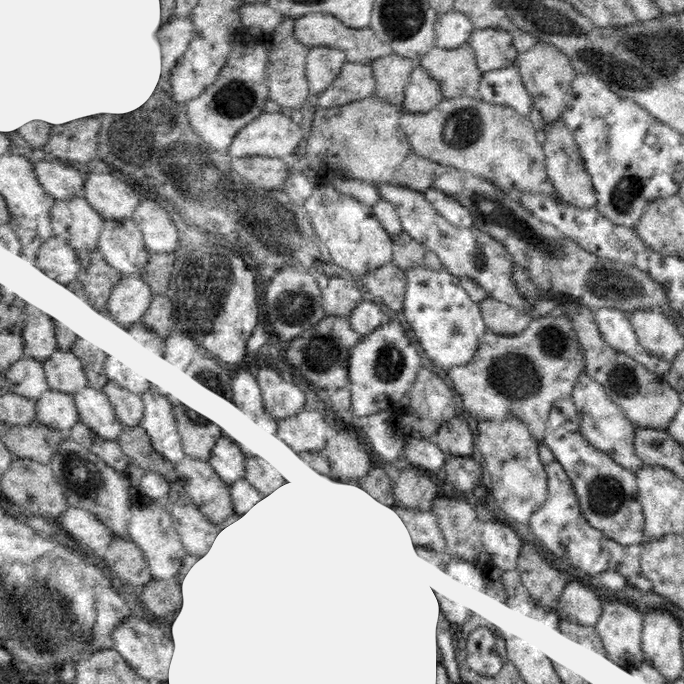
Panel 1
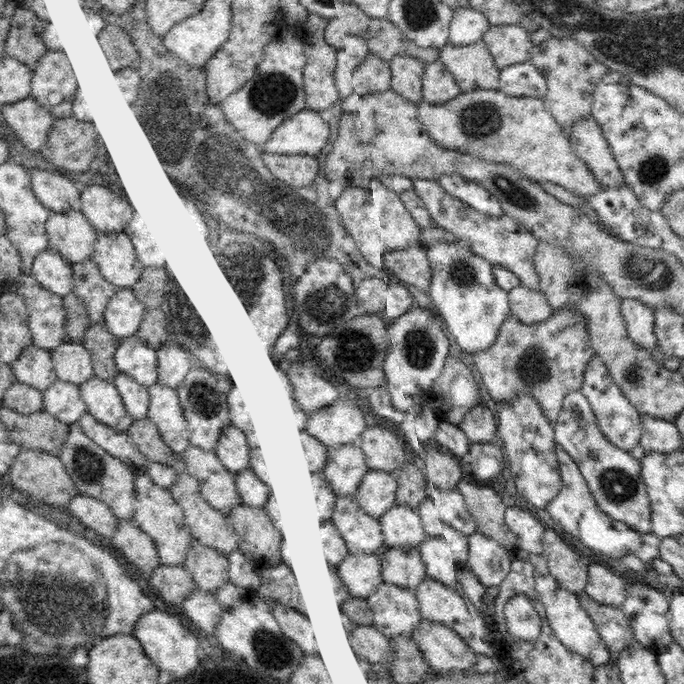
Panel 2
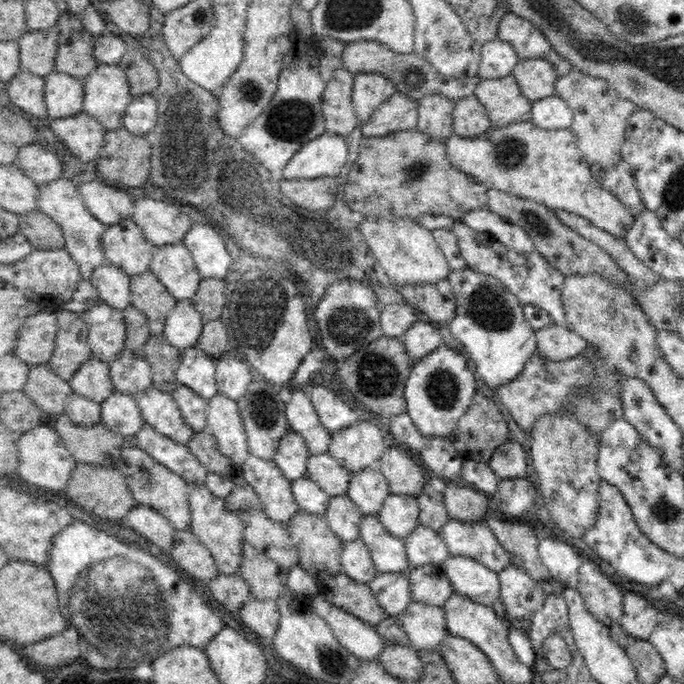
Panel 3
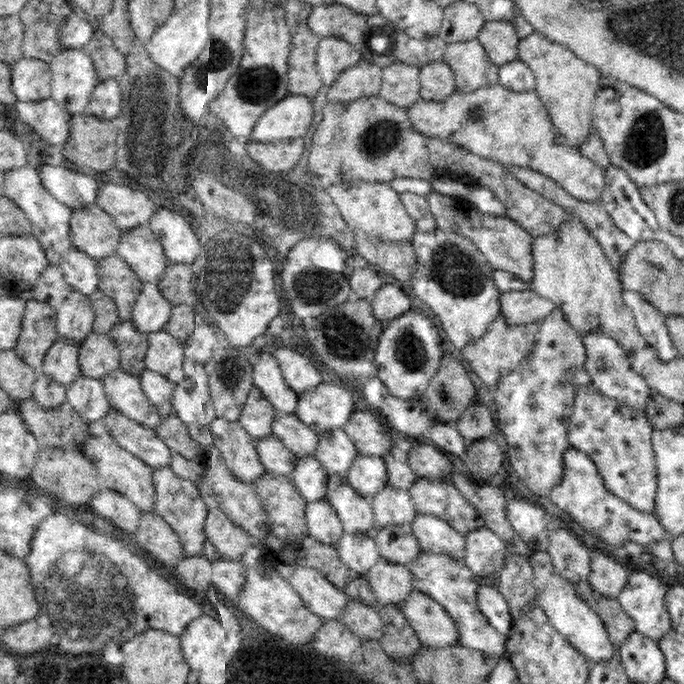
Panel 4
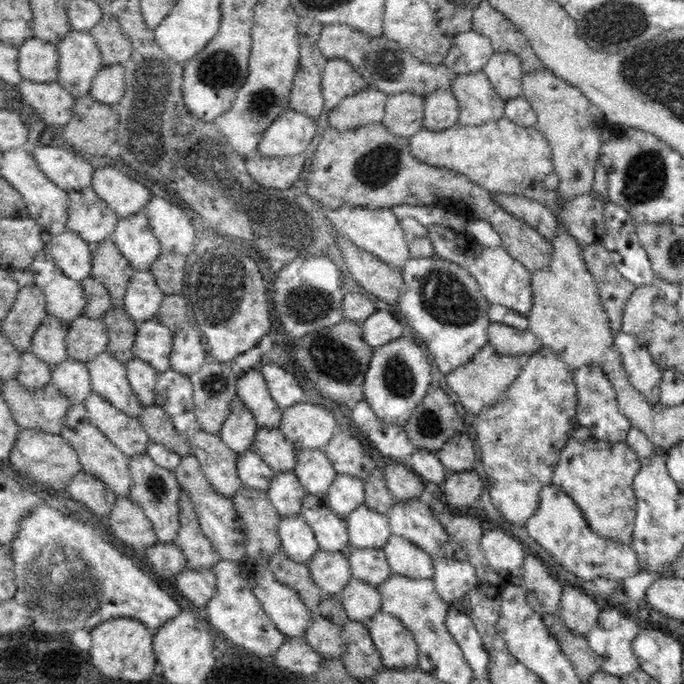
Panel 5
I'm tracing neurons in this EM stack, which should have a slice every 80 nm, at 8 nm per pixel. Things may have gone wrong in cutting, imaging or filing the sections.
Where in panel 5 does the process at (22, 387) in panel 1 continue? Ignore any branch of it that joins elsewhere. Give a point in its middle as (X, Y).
(51, 340)

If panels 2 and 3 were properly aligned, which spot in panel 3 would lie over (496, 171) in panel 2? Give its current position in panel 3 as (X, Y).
(523, 205)

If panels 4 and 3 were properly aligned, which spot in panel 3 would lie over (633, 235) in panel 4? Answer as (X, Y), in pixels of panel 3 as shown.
(667, 273)

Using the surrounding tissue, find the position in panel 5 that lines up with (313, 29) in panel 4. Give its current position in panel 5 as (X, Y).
(319, 50)

